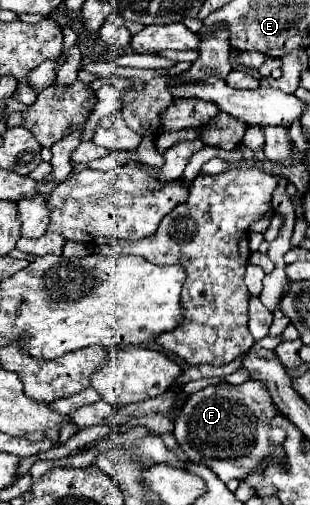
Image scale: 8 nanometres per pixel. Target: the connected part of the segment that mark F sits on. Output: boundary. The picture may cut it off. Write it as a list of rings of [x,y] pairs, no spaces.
[[[247,380],[239,386],[217,384],[189,396],[175,420],[173,434],[191,462],[205,464],[227,484],[229,480],[245,480],[253,468],[261,468],[261,460],[277,456],[277,444],[285,440],[285,432],[269,424],[277,414],[279,410],[261,382]]]

